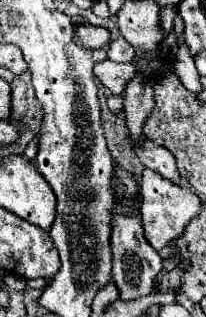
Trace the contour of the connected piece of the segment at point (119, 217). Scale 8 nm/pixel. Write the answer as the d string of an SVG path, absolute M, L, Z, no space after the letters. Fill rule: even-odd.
M113 204L111 216L113 216L113 222L111 222L111 226L113 226L113 232L111 232L113 282L117 284L123 300L133 300L133 298L145 296L145 294L153 292L155 278L157 278L159 270L163 268L163 258L159 256L159 252L153 250L153 246L149 246L145 236L141 238L143 226L141 226L141 216L139 216L139 206L135 206L135 214L131 214L131 218L123 218L123 214L119 214L119 206Z

